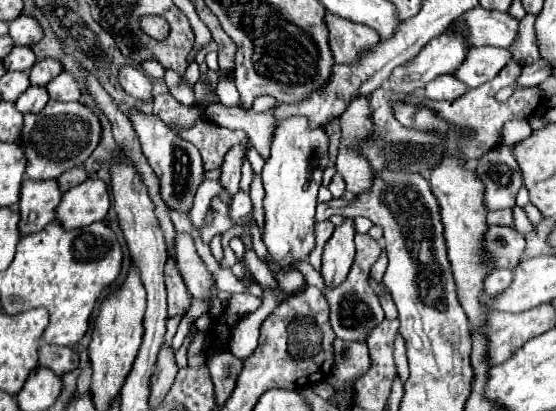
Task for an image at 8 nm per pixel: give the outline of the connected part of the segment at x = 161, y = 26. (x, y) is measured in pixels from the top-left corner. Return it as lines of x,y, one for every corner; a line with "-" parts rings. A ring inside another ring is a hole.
146,16
146,20
142,20
142,28
146,28
148,36
166,36
166,32
170,28
166,28
166,20
162,20
160,16

